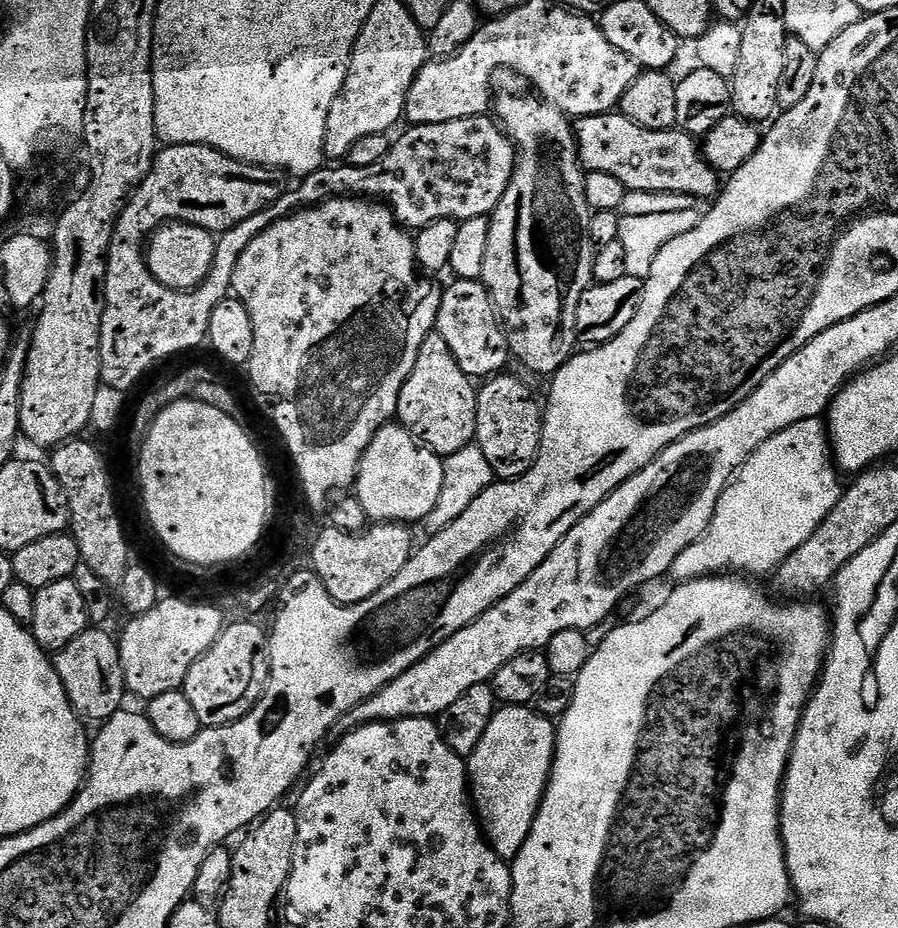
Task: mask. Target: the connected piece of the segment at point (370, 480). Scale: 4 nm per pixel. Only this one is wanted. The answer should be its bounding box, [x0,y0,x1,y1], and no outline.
[354,423,444,525]

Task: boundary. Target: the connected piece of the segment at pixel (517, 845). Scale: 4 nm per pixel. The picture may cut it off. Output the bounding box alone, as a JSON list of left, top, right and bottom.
[467,706,556,862]

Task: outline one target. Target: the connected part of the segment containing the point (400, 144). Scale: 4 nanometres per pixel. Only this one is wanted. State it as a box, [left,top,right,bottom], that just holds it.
[299,114,516,230]

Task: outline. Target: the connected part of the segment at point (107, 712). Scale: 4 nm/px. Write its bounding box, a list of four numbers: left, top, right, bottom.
[54,626,126,722]

